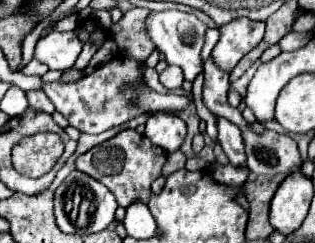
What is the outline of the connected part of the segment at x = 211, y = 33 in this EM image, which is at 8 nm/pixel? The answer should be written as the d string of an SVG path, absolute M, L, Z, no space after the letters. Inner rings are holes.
M215 28L215 30L207 30L207 36L205 36L205 46L203 46L201 57L204 64L204 61L207 59L207 56L211 54L211 50L213 50L213 46L217 44L217 40L219 40L219 30Z

